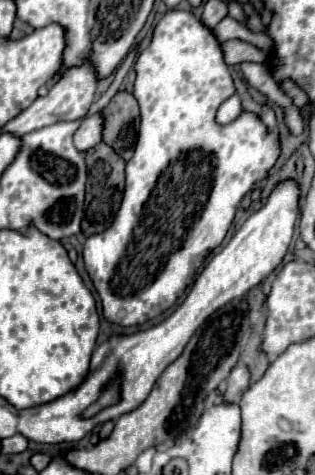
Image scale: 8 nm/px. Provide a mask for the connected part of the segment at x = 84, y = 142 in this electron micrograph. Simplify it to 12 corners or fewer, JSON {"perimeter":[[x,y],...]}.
{"perimeter":[[100,115],[86,117],[74,133],[74,147],[88,151],[102,141]]}

